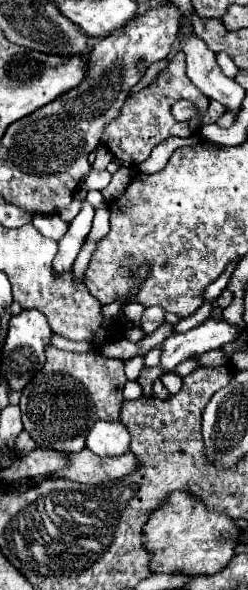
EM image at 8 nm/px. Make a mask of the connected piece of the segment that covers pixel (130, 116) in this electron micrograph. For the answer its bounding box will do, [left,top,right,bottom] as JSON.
[101,51,209,165]

